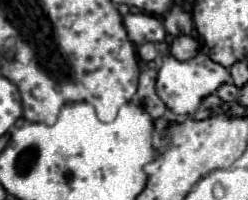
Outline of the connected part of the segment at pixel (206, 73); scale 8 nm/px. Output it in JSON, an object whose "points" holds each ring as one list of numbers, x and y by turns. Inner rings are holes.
{"points":[[199,51,195,57,187,61,177,61,173,55,165,55,157,73,157,95,163,99,171,113,175,113,177,117,189,117,199,109,205,97,217,95,219,87,225,83,231,83,229,69,215,63,207,55,207,51]]}

